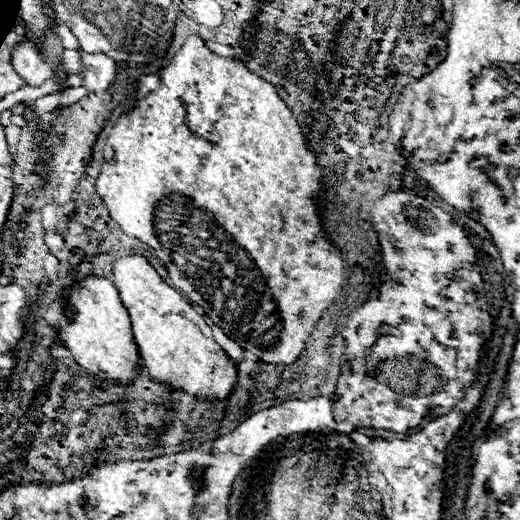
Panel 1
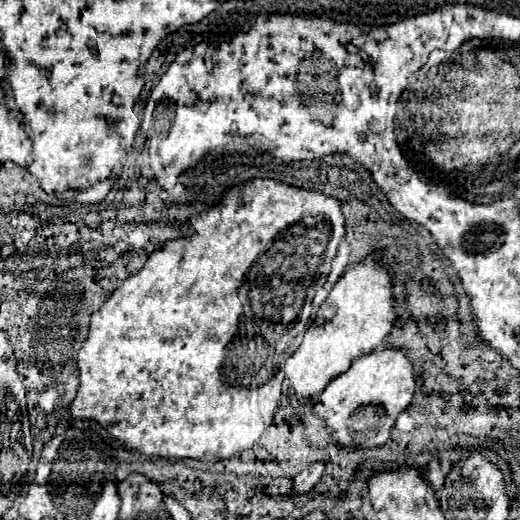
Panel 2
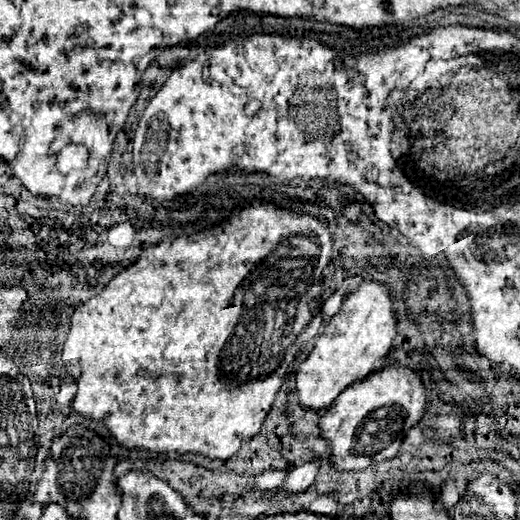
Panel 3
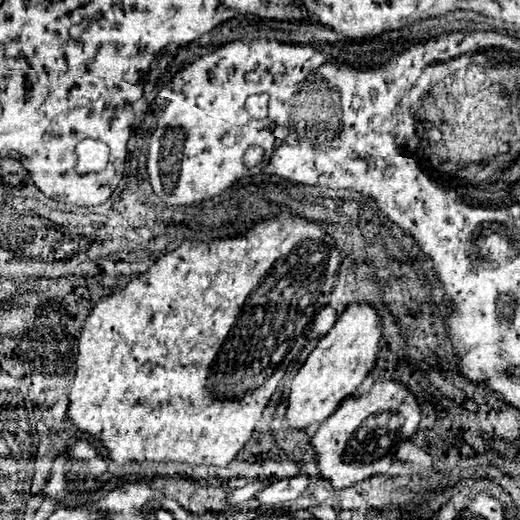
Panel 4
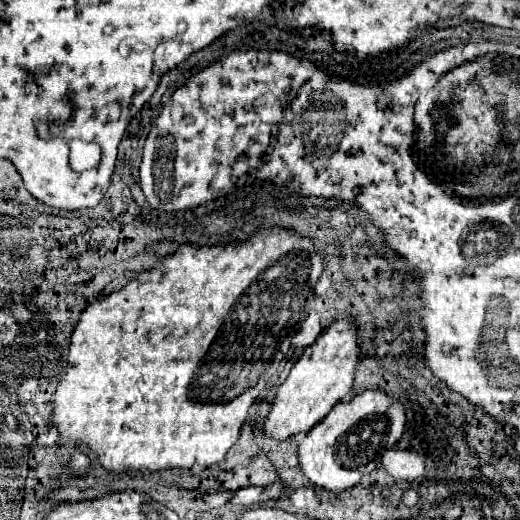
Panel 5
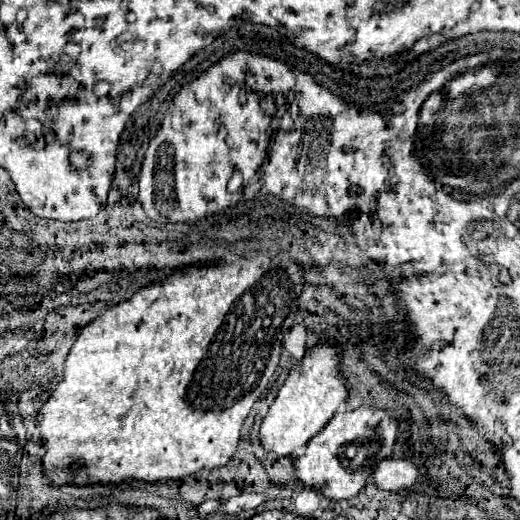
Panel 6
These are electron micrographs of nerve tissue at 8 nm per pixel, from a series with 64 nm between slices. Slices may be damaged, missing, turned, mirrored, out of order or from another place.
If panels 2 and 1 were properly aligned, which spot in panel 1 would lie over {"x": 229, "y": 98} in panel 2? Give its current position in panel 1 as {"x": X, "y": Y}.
{"x": 414, "y": 286}

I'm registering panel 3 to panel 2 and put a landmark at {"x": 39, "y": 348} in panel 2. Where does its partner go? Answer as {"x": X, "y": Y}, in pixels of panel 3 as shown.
{"x": 24, "y": 343}

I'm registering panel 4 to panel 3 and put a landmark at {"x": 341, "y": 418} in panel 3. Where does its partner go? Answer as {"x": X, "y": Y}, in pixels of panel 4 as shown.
{"x": 339, "y": 422}

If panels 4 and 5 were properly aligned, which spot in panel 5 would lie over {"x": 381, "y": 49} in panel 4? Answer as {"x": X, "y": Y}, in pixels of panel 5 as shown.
{"x": 389, "y": 50}

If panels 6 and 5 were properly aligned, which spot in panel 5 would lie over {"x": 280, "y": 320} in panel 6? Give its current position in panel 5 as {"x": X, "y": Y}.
{"x": 287, "y": 317}

